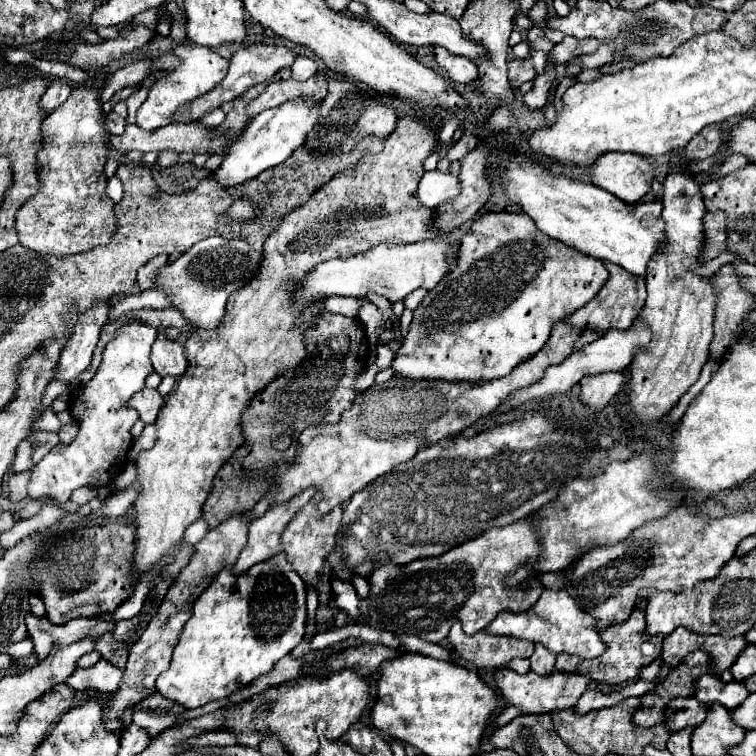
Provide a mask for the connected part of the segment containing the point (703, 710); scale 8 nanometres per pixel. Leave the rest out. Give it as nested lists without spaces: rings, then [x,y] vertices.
[[[693,696],[675,698],[667,706],[665,726],[667,730],[673,730],[673,732],[683,730],[687,726],[699,726],[705,720],[705,714],[707,714],[707,706],[695,700]]]

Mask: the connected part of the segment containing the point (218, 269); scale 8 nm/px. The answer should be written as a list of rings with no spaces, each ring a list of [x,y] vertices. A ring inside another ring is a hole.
[[[211,236],[193,244],[177,260],[163,266],[163,270],[159,270],[159,278],[155,278],[155,290],[169,292],[173,296],[171,306],[177,308],[181,316],[191,320],[197,328],[213,330],[225,314],[227,298],[255,278],[261,258],[263,254],[251,250],[251,246],[243,240]]]

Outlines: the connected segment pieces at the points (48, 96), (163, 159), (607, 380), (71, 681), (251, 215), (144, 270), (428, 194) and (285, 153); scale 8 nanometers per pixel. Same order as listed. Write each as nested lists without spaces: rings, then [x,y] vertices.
[[[63,78],[51,80],[51,86],[47,88],[47,92],[41,98],[41,110],[45,114],[51,114],[57,106],[61,106],[69,98],[69,94],[71,94],[71,86]]]
[[[164,150],[159,153],[156,165],[162,167],[174,166],[177,164],[179,154],[172,150]]]
[[[603,372],[603,374],[595,374],[595,376],[585,376],[579,382],[579,386],[581,386],[579,398],[585,408],[589,408],[591,412],[599,412],[623,388],[625,382],[627,382],[625,372],[615,372],[615,374]]]
[[[101,658],[93,668],[73,672],[65,680],[65,684],[71,686],[71,690],[75,690],[75,692],[89,692],[89,690],[103,692],[103,688],[117,690],[121,676],[123,676],[123,672],[119,668],[115,668],[111,662]]]
[[[239,198],[229,206],[227,216],[237,222],[249,222],[249,220],[259,218],[259,212],[255,212],[255,206],[247,198]]]
[[[159,254],[159,256],[151,258],[147,264],[143,264],[143,266],[139,268],[139,272],[137,272],[137,284],[139,284],[141,290],[153,288],[153,278],[155,278],[157,270],[159,270],[163,264],[167,264],[167,258],[169,258],[167,254]]]
[[[433,170],[433,172],[425,172],[423,178],[419,180],[419,190],[417,190],[419,202],[429,210],[433,210],[435,206],[439,206],[449,198],[455,198],[457,194],[459,194],[457,176]]]
[[[305,100],[285,102],[279,108],[269,108],[269,110],[261,112],[247,124],[247,128],[239,136],[239,140],[229,146],[229,150],[227,150],[221,166],[215,170],[213,178],[223,188],[235,188],[239,184],[253,180],[263,170],[285,162],[293,154],[295,148],[303,146],[307,134],[311,132],[313,124],[317,122],[317,116],[319,116],[319,104],[307,106]]]

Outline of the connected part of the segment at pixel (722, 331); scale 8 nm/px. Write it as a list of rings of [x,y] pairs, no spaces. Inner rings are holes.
[[[729,264],[717,270],[711,282],[717,292],[717,308],[715,308],[715,322],[713,322],[715,336],[709,346],[709,356],[719,361],[737,332],[735,326],[749,314],[755,302],[751,294],[739,288],[739,278]]]

